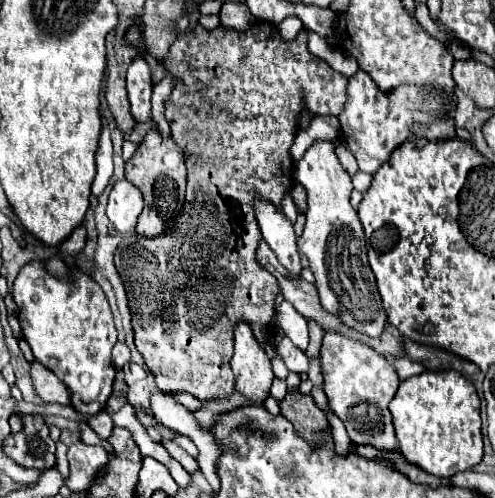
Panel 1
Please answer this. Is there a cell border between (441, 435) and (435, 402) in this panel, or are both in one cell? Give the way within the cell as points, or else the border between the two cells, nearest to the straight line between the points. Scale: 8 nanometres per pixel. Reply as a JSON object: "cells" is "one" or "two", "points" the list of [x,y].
{"cells":"one","points":[[444,434],[444,419]]}

